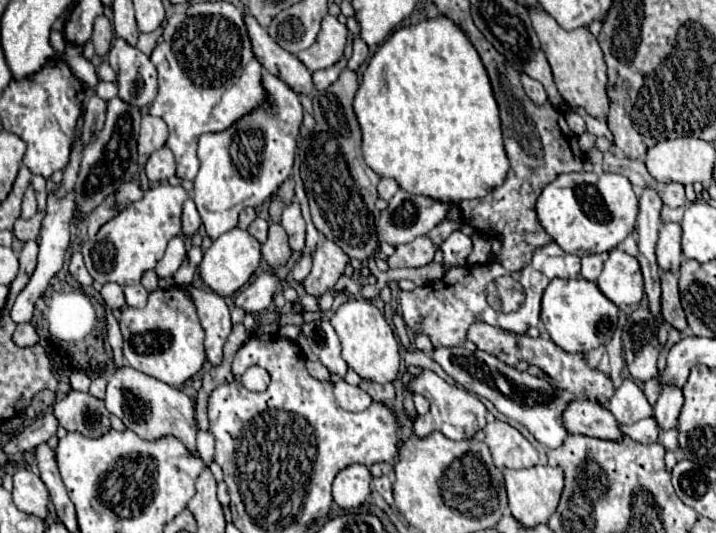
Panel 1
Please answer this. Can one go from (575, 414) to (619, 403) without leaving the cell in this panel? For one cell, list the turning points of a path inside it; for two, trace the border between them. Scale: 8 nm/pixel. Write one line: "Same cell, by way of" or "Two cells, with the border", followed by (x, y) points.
Two cells, with the border (607, 403), (608, 409), (613, 413), (613, 416), (616, 417), (616, 419), (618, 419), (621, 425)

